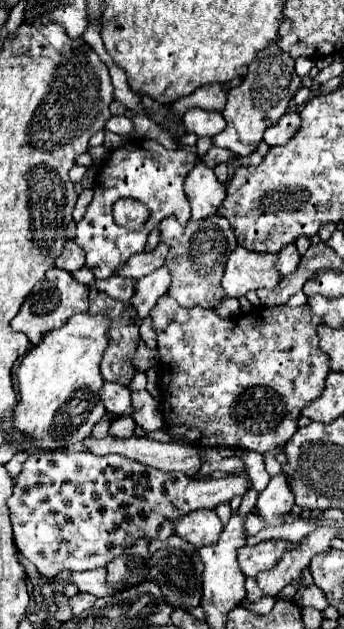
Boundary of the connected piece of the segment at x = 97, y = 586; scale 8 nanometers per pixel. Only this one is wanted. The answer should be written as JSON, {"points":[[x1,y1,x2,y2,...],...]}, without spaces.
{"points":[[106,568,74,572,70,582,76,584,80,592,92,594,96,598,104,598,108,594,114,594,112,588,106,584]]}

